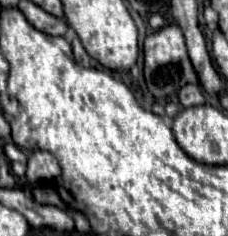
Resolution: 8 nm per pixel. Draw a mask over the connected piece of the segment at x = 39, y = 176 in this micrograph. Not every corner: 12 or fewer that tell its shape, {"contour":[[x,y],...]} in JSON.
{"contour":[[33,151],[27,181],[53,181],[61,175],[49,151]]}

